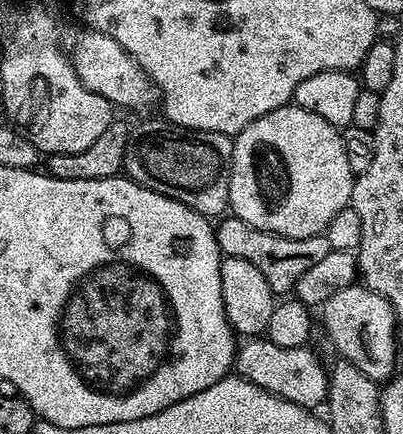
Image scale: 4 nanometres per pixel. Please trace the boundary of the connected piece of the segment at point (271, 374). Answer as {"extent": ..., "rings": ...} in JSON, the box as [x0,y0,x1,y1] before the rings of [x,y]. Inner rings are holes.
{"extent":[234,336,328,408],"rings":[[[256,336],[239,347],[236,352],[236,360],[234,370],[241,378],[249,378],[254,384],[258,384],[258,388],[262,388],[271,394],[277,394],[279,398],[290,400],[294,404],[305,408],[323,407],[328,396],[328,370],[326,366],[320,363],[320,358],[311,350],[311,345],[302,345],[300,347],[284,348],[279,347],[269,341],[267,337]]]}

